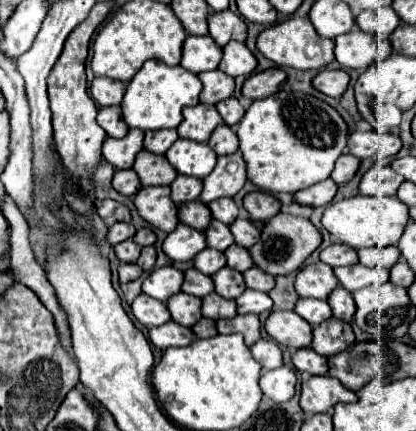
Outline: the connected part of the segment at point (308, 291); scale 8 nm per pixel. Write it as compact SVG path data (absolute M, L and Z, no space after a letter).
M317 262L303 266L295 278L295 290L301 298L321 298L325 300L339 286L337 276L329 264Z

